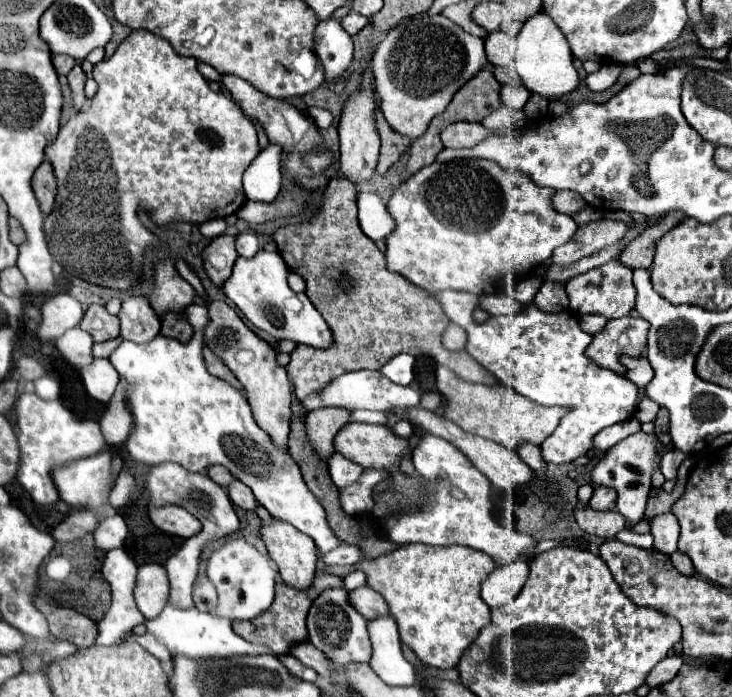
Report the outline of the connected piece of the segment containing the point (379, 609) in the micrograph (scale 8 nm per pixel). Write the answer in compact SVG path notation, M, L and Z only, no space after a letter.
M359 587L351 591L351 605L367 619L379 619L389 615L389 607L385 599L371 587Z

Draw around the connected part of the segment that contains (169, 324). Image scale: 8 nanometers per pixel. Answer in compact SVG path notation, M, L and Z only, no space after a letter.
M167 313L161 321L161 335L181 339L181 343L187 343L193 335L191 325L185 321L183 313Z

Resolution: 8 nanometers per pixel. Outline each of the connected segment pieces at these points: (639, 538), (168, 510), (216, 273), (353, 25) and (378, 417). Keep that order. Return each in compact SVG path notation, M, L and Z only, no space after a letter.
M624 530L619 532L619 535L615 537L627 545L635 545L635 547L641 547L641 549L651 549L653 547L653 536L651 533L634 534L634 536L624 536Z
M151 507L149 509L149 517L153 521L155 527L159 527L161 531L169 533L169 535L177 535L183 539L195 537L201 531L201 523L197 517L193 517L191 513L183 511L181 507Z
M219 235L213 239L213 243L203 251L205 259L205 271L209 279L217 285L223 287L227 277L233 273L233 265L237 261L237 251L235 251L235 237L231 235Z
M351 11L347 17L341 19L341 25L345 27L345 31L347 31L351 37L357 35L367 23L369 23L369 19L363 17L363 15L359 15L359 13L355 13L355 11Z
M353 411L349 423L371 423L371 425L387 425L389 413L385 411Z

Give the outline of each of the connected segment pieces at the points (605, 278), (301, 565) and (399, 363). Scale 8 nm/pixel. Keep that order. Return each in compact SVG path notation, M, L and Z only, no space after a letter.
M617 259L595 267L587 273L581 273L565 283L565 291L569 295L569 307L575 315L605 315L605 317L625 317L635 307L635 287L633 287L633 271L629 267L623 267Z
M273 517L271 523L263 523L261 539L267 545L269 557L279 567L285 583L299 589L305 589L313 583L317 547L309 535Z
M399 355L399 357L395 357L391 361L393 371L389 369L387 377L393 383L399 383L399 385L403 386L409 385L413 381L413 363L415 363L415 357L411 355Z

